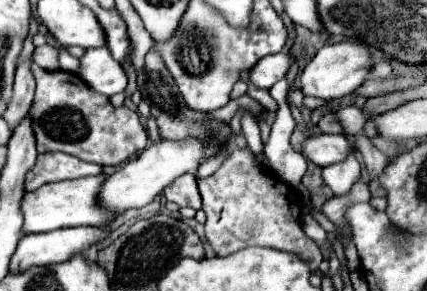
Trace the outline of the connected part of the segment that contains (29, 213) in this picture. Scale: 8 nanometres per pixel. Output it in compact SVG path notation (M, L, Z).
M104 173L100 177L84 177L84 179L72 179L72 181L58 181L58 183L46 183L36 191L26 191L22 197L22 213L24 213L24 225L22 233L44 233L54 231L62 227L80 227L80 225L102 225L110 221L112 217L102 213L96 203L96 193L100 183L104 181Z

